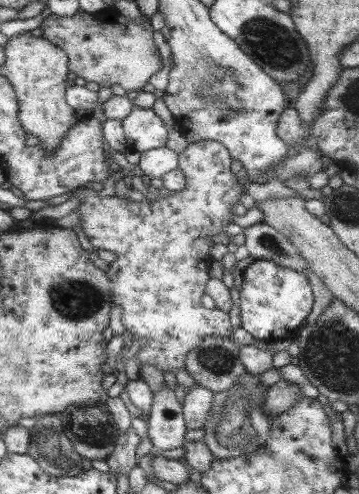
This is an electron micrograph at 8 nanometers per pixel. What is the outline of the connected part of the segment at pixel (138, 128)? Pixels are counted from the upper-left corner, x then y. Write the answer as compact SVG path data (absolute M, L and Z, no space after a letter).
M135 108L124 120L126 152L145 152L165 146L167 128L159 117L149 108Z

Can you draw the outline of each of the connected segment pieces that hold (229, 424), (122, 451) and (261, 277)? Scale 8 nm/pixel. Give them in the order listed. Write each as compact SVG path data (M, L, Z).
M243 372L235 378L234 385L227 393L214 392L213 402L209 416L205 418L202 428L204 436L202 441L206 444L209 452L217 458L226 459L236 454L251 455L257 446L267 444L270 430L269 423L273 417L266 416L261 407L263 391L269 386L259 383L259 377L249 372Z
M131 426L125 432L118 434L113 450L105 458L109 472L115 476L118 472L129 476L129 471L137 465L136 459L139 456L135 454L135 450L140 440Z
M255 260L242 271L239 291L239 326L253 339L273 343L292 337L309 314L313 296L307 278L270 260Z

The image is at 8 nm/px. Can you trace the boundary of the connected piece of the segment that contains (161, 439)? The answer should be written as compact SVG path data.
M165 382L162 388L153 392L150 408L144 415L147 431L144 435L149 438L152 448L159 452L181 448L185 443L185 418L181 418L181 406L177 404L173 392Z

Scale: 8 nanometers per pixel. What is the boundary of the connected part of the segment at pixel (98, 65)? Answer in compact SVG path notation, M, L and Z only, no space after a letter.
M109 8L107 10L103 10L103 12L100 12L101 15L103 15L103 18L101 18L101 26L97 26L97 15L98 13L91 14L91 13L85 13L82 11L78 11L75 15L69 16L69 17L61 17L61 16L55 16L53 14L48 15L41 21L41 24L39 25L39 28L41 28L41 37L43 40L50 41L51 44L58 45L59 48L64 49L67 51L67 56L70 57L70 70L75 74L75 76L79 78L83 78L83 80L86 80L86 82L95 82L95 84L98 84L99 87L101 86L120 86L125 91L131 90L131 91L141 91L141 88L147 84L149 77L153 76L155 72L157 72L159 69L162 68L162 60L159 55L159 52L157 52L157 47L153 43L153 30L150 26L149 20L145 16L141 16L141 22L139 20L127 20L125 17L119 15L115 11L112 10L112 8Z

